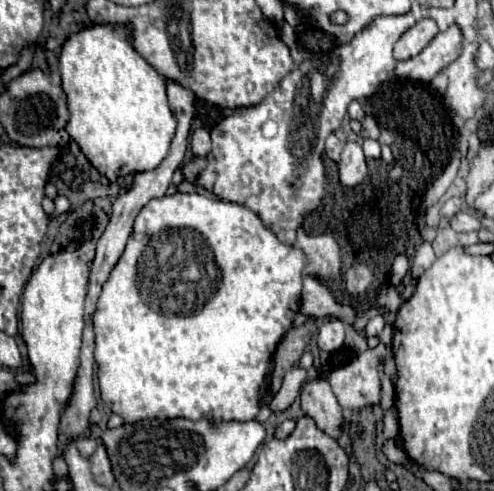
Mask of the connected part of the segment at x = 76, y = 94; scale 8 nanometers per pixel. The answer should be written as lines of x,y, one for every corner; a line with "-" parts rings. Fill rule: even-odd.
90,26
80,30
78,34
72,34
68,38
68,42
62,46
62,54
60,54
60,74
62,74
62,88
66,92
68,98
68,110
70,110
70,120
66,126
66,132
70,134
70,138
74,138
82,150
82,154
88,158
88,162
102,174
106,176
110,182
116,182
116,178
124,178
128,174
136,174
136,172
144,172
144,170
154,170
164,156
168,154
170,142
174,138
176,132
176,116
174,110
170,108
168,96
166,96
166,84
164,78
132,48
130,40
128,40
128,26

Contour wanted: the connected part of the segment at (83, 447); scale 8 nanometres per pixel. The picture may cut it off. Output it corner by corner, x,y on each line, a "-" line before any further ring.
78,438
78,440
76,440
76,448
80,450
80,454
82,454
84,458
90,458
90,456
94,454
96,446
98,446
98,442
92,440
92,438

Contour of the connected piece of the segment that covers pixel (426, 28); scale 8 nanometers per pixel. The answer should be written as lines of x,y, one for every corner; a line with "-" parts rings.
422,18
416,26
412,26
408,32
404,32
404,36
396,42
394,46
394,56
398,60
408,60
414,58
416,54
420,54
420,50
424,50
424,46
428,46
428,42
438,34
438,26
432,18

